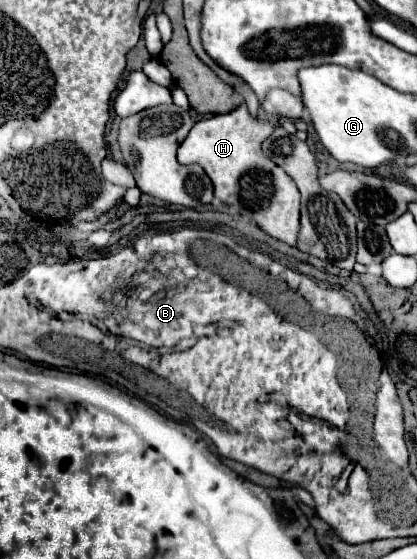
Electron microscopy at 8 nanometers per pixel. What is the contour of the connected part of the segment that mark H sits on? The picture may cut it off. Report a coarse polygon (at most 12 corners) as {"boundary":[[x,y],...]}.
{"boundary":[[246,104],[194,124],[180,164],[214,196],[296,246],[300,192],[262,152]]}

